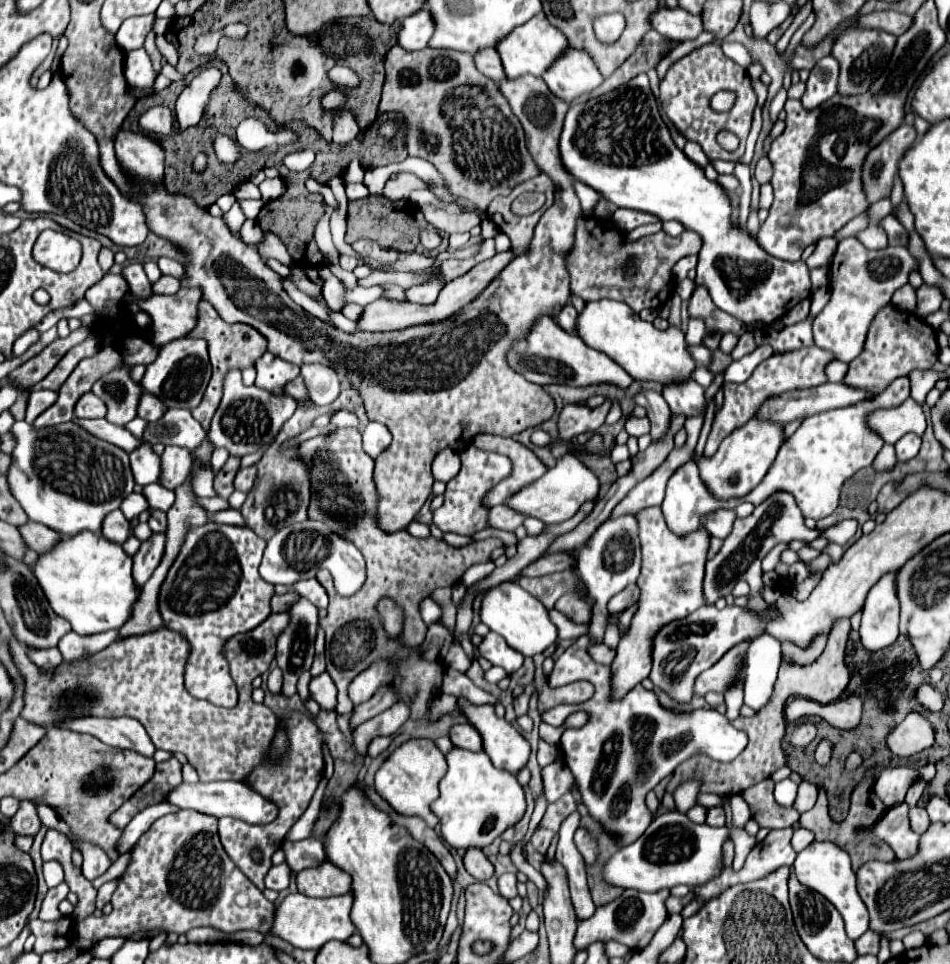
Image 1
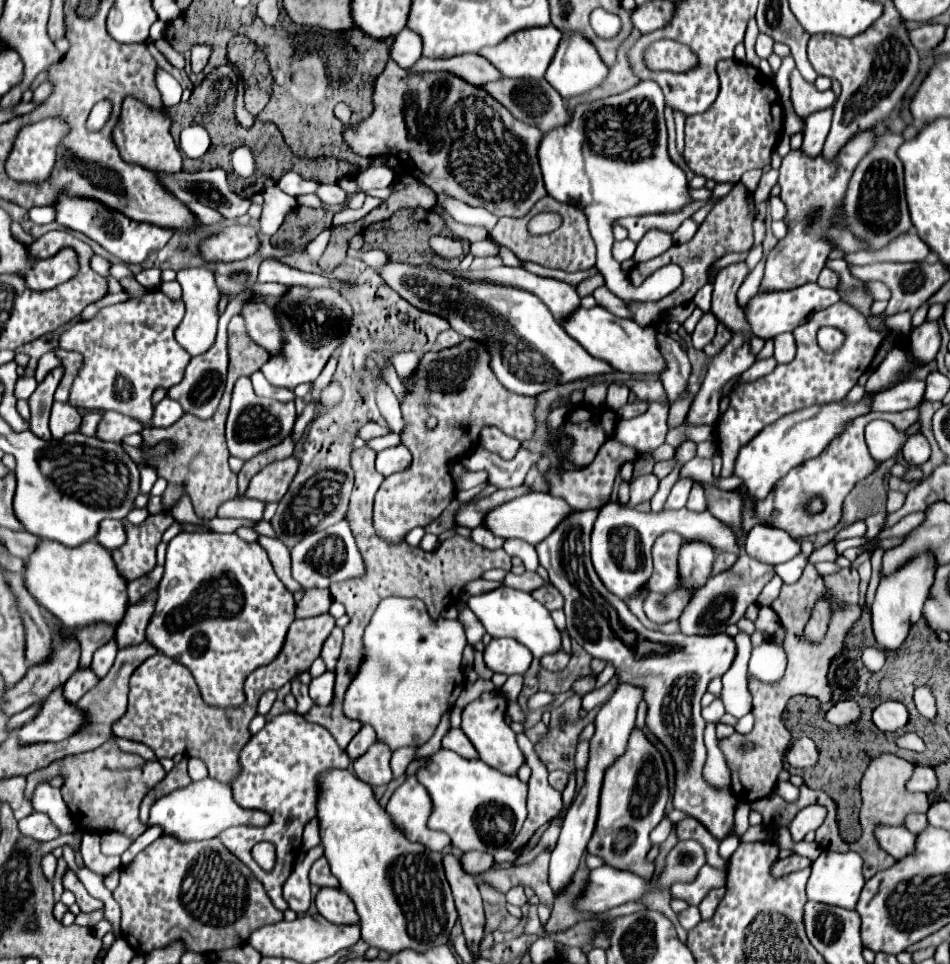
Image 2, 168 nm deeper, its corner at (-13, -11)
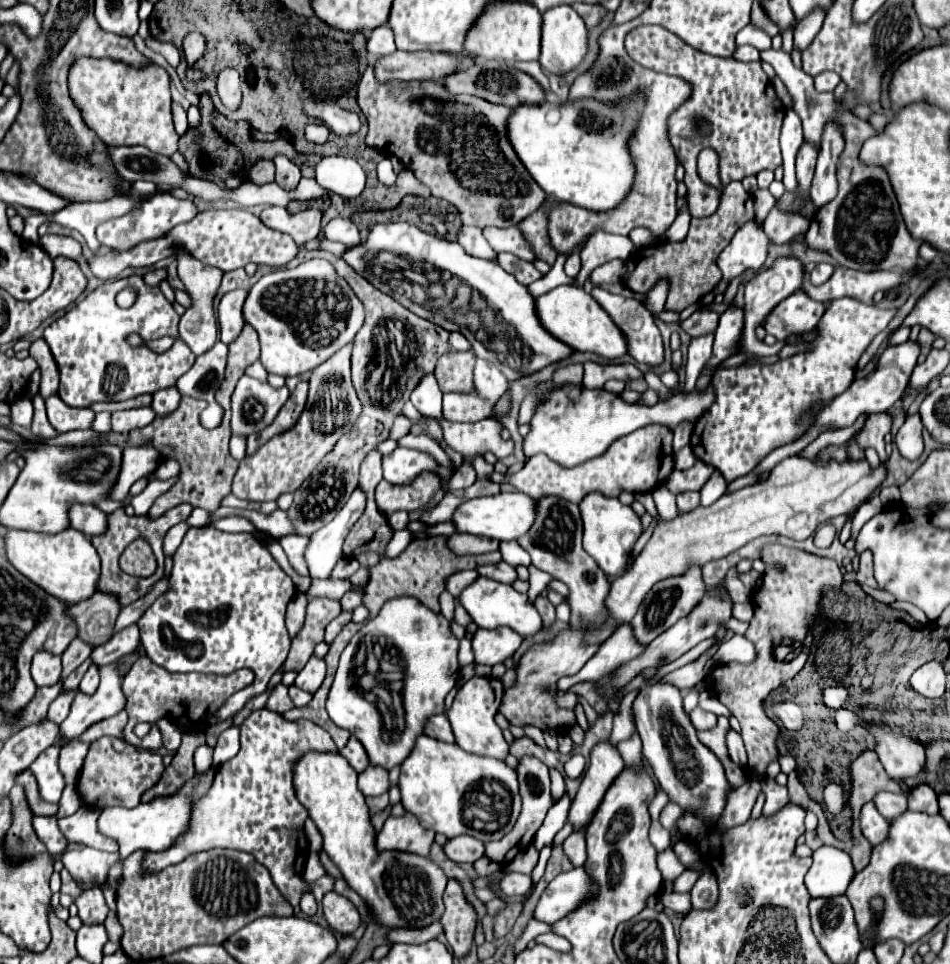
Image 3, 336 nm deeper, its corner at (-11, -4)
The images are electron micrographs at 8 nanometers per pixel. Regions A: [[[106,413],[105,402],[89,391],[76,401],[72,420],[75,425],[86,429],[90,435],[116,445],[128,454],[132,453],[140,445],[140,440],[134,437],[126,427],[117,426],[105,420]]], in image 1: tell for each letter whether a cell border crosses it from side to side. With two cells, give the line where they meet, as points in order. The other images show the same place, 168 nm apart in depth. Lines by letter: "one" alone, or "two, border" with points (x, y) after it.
A: two, border (74, 416), (89, 418), (103, 418)

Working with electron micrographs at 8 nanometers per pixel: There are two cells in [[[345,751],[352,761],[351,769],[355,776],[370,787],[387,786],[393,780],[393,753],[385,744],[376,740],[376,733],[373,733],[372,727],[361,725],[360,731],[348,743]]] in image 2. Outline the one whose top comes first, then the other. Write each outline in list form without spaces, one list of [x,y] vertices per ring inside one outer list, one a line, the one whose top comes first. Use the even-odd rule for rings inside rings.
[[[361,725],[360,731],[356,733],[356,736],[352,738],[352,741],[348,743],[346,747],[346,754],[349,756],[350,761],[356,761],[360,756],[364,755],[372,744],[377,742],[376,733],[373,733],[373,728],[367,725]]]
[[[374,742],[364,755],[352,762],[351,769],[359,780],[370,787],[387,786],[393,780],[392,754],[385,744]]]

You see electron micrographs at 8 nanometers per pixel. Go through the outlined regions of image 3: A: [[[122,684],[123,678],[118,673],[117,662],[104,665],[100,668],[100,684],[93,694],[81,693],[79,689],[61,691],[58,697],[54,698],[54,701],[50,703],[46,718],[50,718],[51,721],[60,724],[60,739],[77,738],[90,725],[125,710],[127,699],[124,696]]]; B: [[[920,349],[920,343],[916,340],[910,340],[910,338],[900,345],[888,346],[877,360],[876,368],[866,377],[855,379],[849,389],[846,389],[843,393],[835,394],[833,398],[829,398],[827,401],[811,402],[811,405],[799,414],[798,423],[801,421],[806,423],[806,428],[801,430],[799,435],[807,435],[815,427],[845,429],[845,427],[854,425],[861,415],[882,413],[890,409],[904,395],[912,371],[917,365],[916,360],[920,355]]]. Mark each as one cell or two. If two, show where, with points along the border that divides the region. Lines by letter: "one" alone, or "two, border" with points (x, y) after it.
A: two, border (78, 691), (73, 697), (68, 714), (58, 723)
B: one

